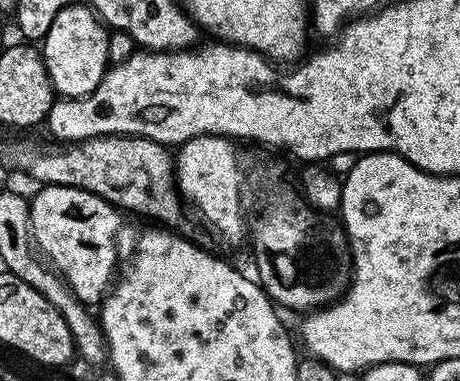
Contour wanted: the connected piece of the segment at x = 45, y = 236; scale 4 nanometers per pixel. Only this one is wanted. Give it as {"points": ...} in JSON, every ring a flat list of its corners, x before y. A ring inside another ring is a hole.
{"points":[[43,186,36,190,35,198,30,199,31,237,40,255,58,270,82,302,102,303,117,274,115,237,119,234,120,211,81,188]]}

